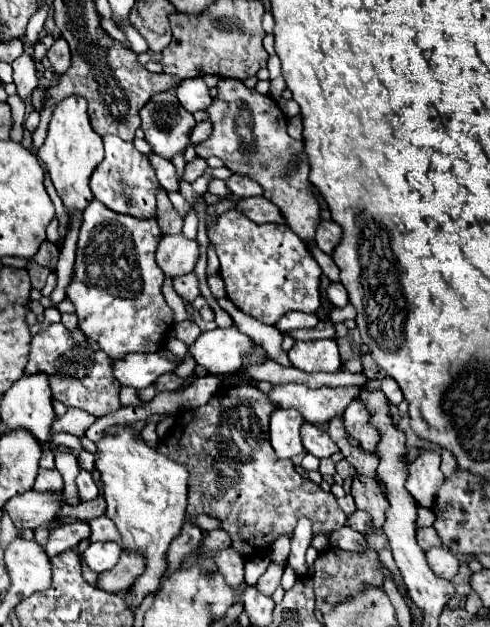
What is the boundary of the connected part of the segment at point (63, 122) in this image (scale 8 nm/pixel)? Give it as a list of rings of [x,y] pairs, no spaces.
[[[69,97],[55,105],[53,119],[51,119],[49,131],[47,131],[47,139],[39,147],[37,157],[45,163],[49,177],[55,185],[55,191],[61,197],[63,205],[67,207],[69,219],[73,219],[75,211],[83,211],[93,201],[93,193],[89,189],[89,179],[91,179],[91,173],[95,171],[95,167],[103,161],[103,141],[91,129],[85,99]]]

